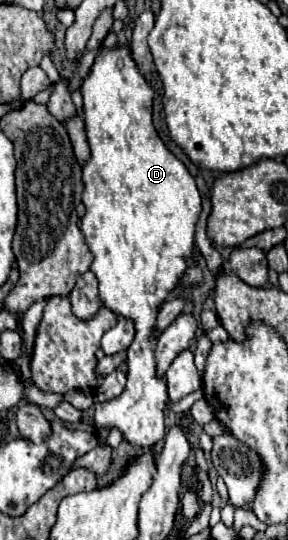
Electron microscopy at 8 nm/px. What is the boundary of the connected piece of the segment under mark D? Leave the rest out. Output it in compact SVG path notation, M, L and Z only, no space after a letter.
M100 49L88 77L82 85L84 95L84 121L86 135L90 143L90 161L84 165L84 193L82 201L86 205L86 215L82 217L82 235L94 255L92 273L98 277L99 297L102 303L118 317L134 321L134 341L126 353L126 389L120 397L96 403L94 425L118 427L134 447L150 449L164 437L164 407L168 401L168 389L162 377L156 375L154 347L158 335L154 335L156 317L160 305L176 289L180 277L188 267L188 257L194 251L194 227L202 211L200 193L196 189L194 177L188 173L186 165L170 153L170 149L158 137L152 125L152 97L154 91L144 75L138 71L128 49Z

